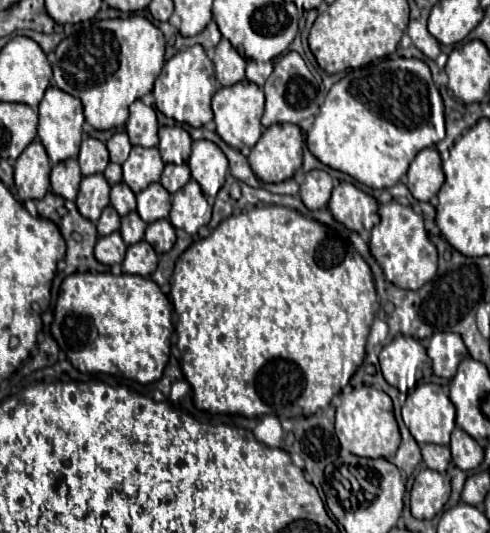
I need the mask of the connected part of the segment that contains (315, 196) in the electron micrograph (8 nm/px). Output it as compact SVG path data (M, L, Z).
M326 171L306 173L304 183L300 185L300 197L308 209L322 209L328 205L332 193L332 179Z

